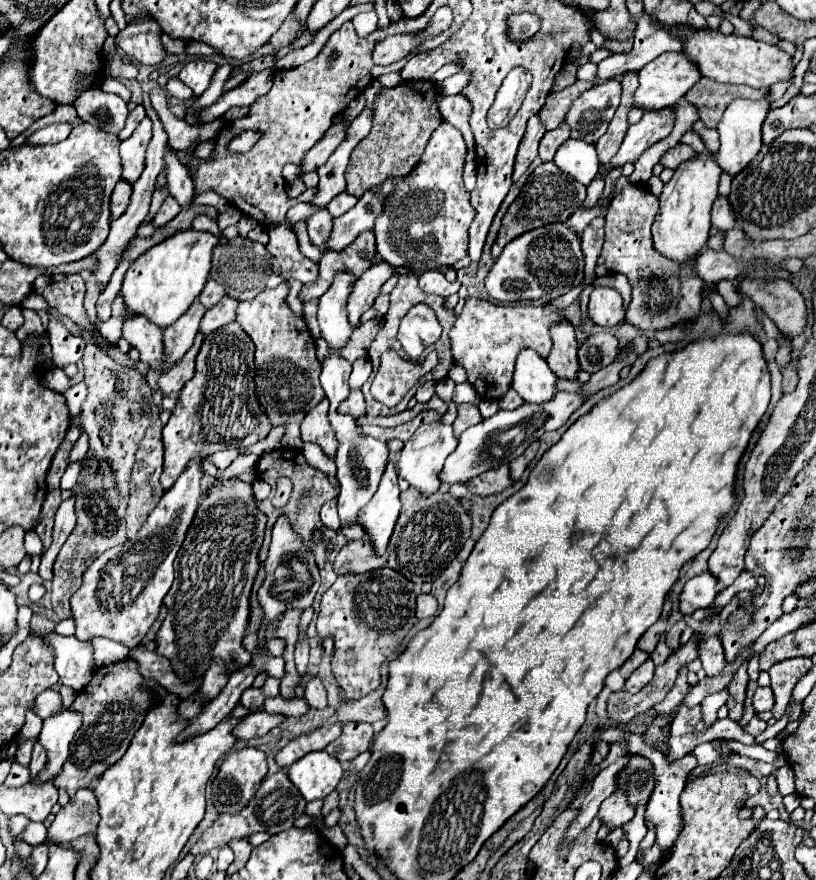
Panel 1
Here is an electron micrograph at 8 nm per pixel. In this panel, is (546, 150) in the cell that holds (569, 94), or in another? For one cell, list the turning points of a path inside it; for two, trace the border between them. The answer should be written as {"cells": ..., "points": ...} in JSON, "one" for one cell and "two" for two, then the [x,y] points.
{"cells":"two","points":[[548,131],[557,128],[557,126],[559,126],[559,124],[565,119]]}

